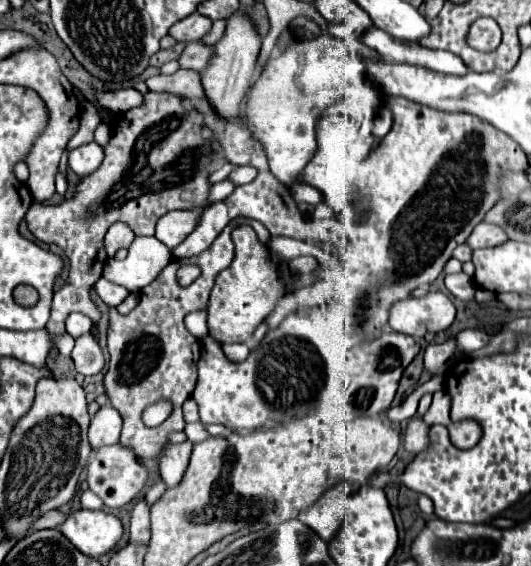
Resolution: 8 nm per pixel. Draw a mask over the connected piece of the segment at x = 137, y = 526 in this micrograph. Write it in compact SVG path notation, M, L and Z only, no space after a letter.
M145 496L139 498L139 502L131 510L131 540L135 542L147 542L149 540L149 506Z

